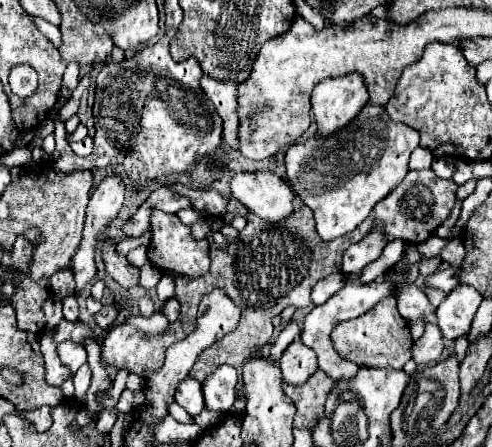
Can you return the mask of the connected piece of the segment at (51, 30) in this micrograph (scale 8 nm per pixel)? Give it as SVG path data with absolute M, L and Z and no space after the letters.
M32 17L36 23L38 23L38 29L46 35L46 37L50 37L50 41L54 43L54 47L60 47L60 43L62 43L62 39L60 39L60 29L56 27L56 25L52 25L52 23L46 23L44 19L38 19L38 17Z

